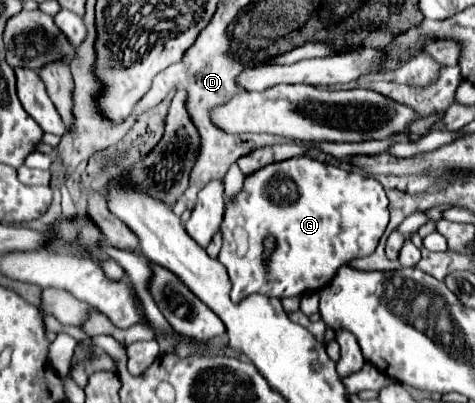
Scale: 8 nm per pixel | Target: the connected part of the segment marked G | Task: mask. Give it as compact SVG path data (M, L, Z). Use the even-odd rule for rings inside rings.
M306 155L292 157L280 163L262 167L246 177L236 203L226 205L222 231L222 249L218 259L228 269L232 279L232 299L238 303L246 295L262 293L268 297L294 297L310 291L320 291L330 283L342 265L348 265L356 257L374 253L388 223L388 197L382 183L366 173L344 171L336 165L310 159ZM272 235L276 239L274 249L266 255L264 239Z

